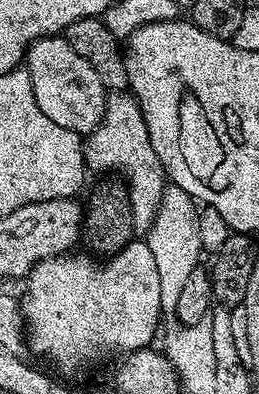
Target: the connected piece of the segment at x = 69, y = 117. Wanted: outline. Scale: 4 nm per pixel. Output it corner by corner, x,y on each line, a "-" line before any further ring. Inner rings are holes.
64,36
41,37
33,42
29,52
25,54
23,65
29,71
35,103
39,103
39,111
43,111
43,115
47,115
51,123
59,123
59,127
67,127
82,135
88,135
96,129
105,114
106,87
99,75
95,75
95,67
91,67
91,63
87,63
87,59
83,59
83,55
79,55
79,51
75,51
75,47
71,47

